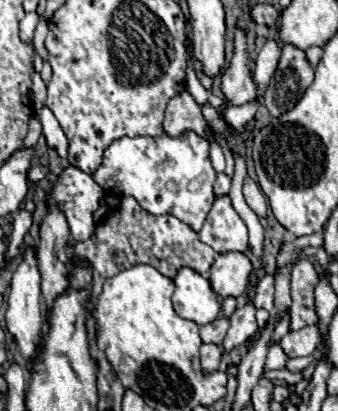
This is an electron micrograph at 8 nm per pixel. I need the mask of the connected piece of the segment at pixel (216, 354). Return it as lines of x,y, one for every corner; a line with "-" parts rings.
202,345
200,347
200,365
204,373
214,373
220,365
222,349
218,345

